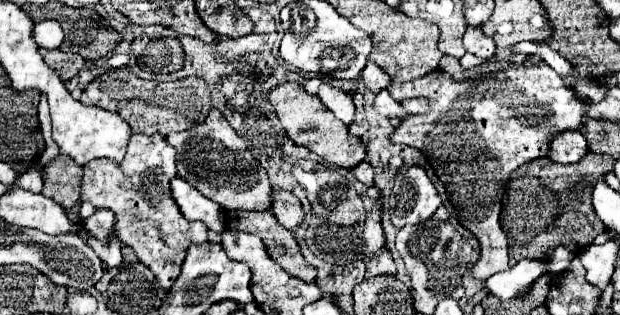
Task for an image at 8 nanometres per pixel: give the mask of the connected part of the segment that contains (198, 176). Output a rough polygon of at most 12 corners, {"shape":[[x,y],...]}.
{"shape":[[222,112],[166,136],[176,176],[224,210],[268,210],[266,170]]}

